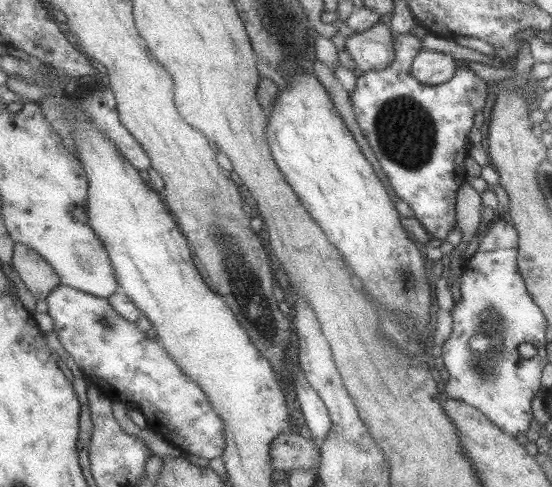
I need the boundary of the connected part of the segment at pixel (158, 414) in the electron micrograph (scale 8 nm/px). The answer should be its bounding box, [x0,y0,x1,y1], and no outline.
[45,284,225,461]

